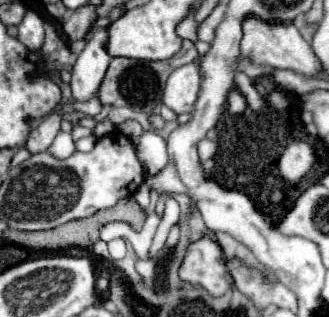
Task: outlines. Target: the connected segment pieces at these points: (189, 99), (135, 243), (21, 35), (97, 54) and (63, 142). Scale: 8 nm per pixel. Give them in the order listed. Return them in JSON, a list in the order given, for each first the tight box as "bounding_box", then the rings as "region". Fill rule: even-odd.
[{"bounding_box":[162,62,200,114],"region":[[[190,62],[178,70],[174,70],[166,82],[162,102],[170,106],[176,114],[190,112],[200,90],[200,72],[198,64]]]},{"bounding_box":[124,214,160,258],"region":[[[148,214],[142,230],[132,230],[132,228],[124,230],[124,238],[132,244],[134,252],[138,254],[138,258],[146,258],[148,256],[148,248],[152,244],[154,230],[156,230],[158,222],[160,222],[160,218],[156,214]]]},{"bounding_box":[18,10,44,50],"region":[[[28,10],[24,20],[18,24],[18,40],[28,48],[28,50],[40,50],[44,44],[44,20]]]},{"bounding_box":[72,4,126,100],"region":[[[118,4],[116,8],[112,8],[108,12],[108,24],[102,28],[96,28],[92,38],[86,42],[86,48],[82,50],[82,54],[78,56],[74,70],[72,70],[72,94],[74,100],[90,100],[92,96],[96,96],[100,82],[104,80],[104,74],[108,70],[108,64],[112,60],[112,56],[106,50],[108,44],[108,28],[114,20],[122,18],[126,14],[126,6]]]},{"bounding_box":[48,132,76,158],"region":[[[60,132],[60,134],[54,138],[54,142],[52,142],[52,146],[48,148],[48,152],[50,152],[52,156],[56,156],[56,158],[68,158],[68,156],[72,156],[72,152],[76,152],[72,136],[66,134],[66,132]]]}]

